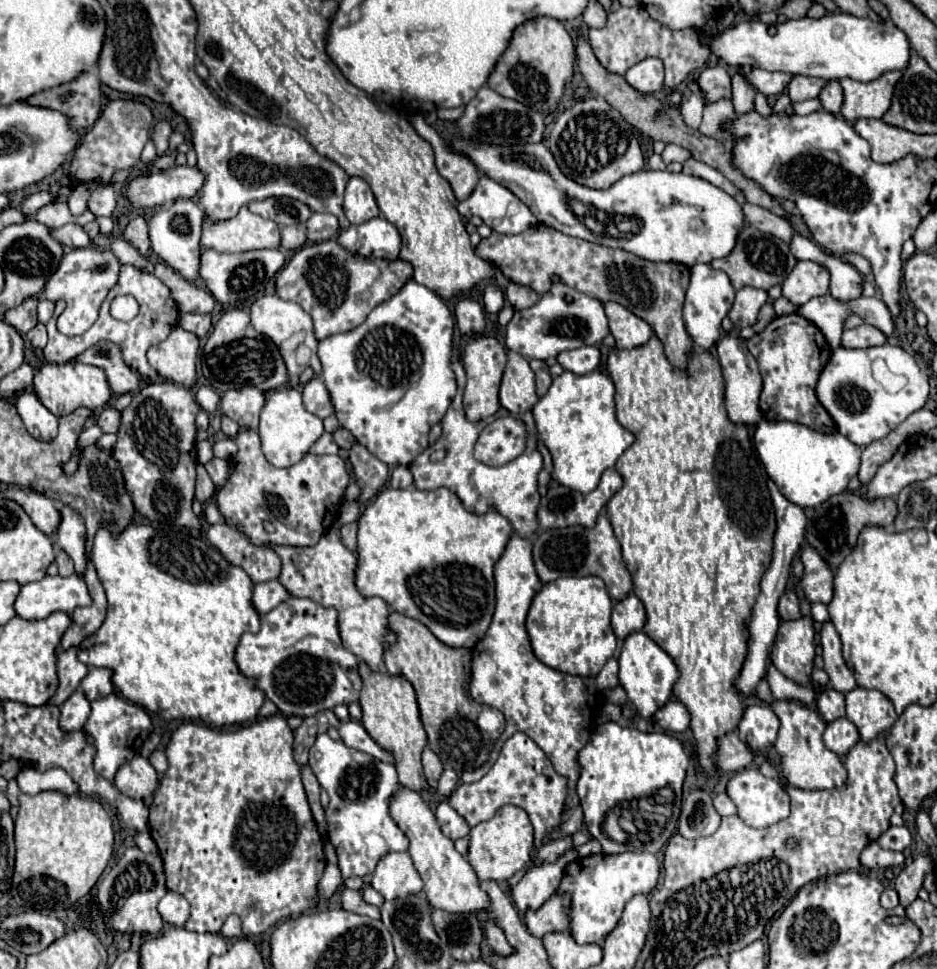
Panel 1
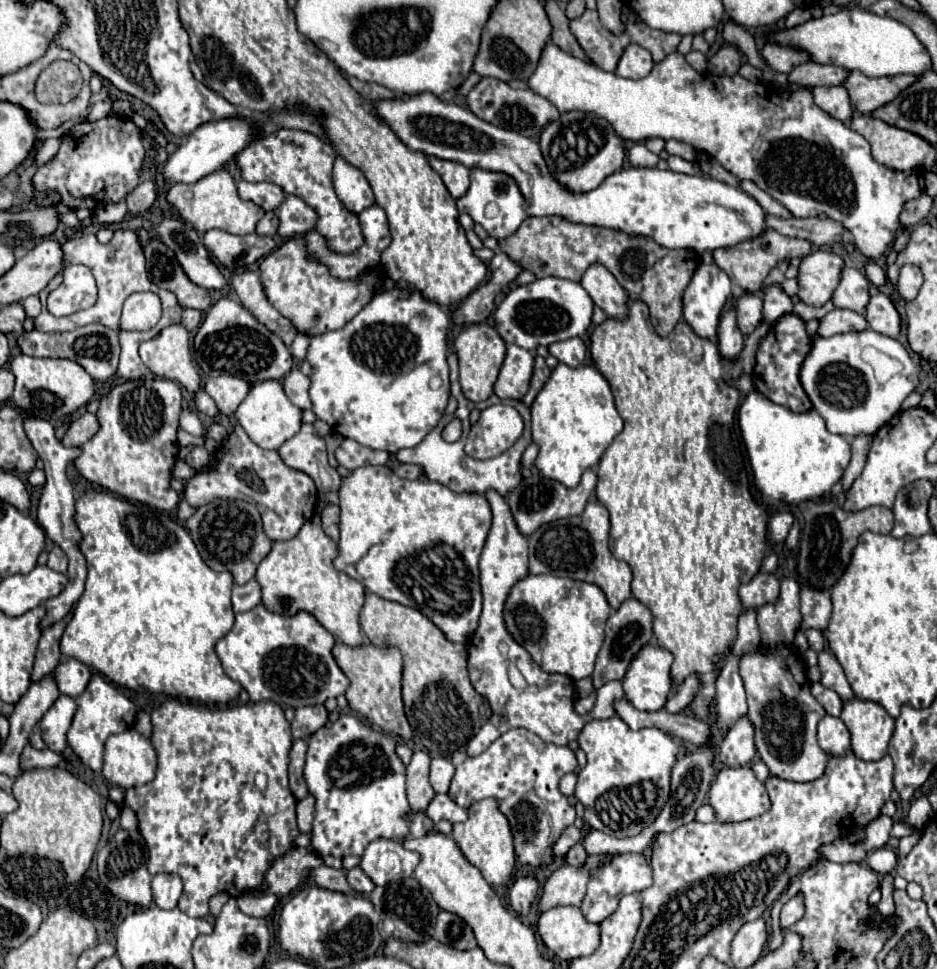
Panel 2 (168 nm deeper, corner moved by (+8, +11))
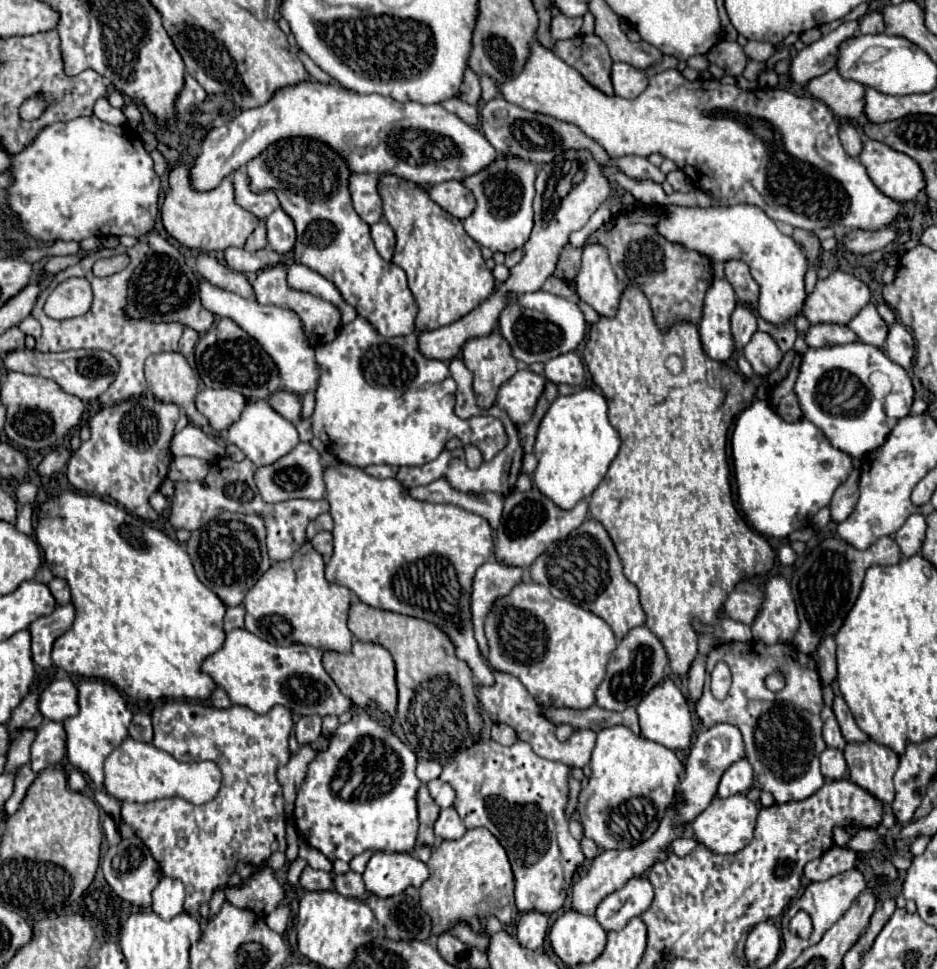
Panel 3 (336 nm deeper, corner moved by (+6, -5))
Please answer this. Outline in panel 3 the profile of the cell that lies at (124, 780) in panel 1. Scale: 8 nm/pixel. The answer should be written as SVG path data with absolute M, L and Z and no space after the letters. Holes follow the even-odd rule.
M126 738L104 762L104 788L120 802L152 802L160 798L184 798L192 804L204 804L218 794L220 768L214 762L178 762L168 752L158 750L152 744Z

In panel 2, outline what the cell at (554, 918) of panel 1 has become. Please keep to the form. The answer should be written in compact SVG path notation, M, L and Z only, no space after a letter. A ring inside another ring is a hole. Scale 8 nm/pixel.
M614 854L608 856L588 856L586 862L578 868L564 864L552 872L544 886L544 894L538 900L538 910L546 912L554 906L580 906L584 900L588 876L596 864L604 864L604 860L612 860Z

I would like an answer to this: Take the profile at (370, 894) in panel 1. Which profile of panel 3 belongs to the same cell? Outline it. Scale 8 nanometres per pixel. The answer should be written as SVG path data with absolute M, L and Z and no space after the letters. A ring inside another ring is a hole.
M346 872L342 876L336 876L334 886L336 886L336 892L346 896L346 898L354 898L354 900L360 900L360 902L368 902L368 898L370 898L370 894L364 886L362 874Z

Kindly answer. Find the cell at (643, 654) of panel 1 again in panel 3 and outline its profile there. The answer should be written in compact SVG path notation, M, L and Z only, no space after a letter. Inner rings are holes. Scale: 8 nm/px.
M666 676L662 682L658 682L636 706L638 718L640 718L640 728L642 728L642 736L646 740L658 742L666 748L672 750L682 750L690 744L690 736L692 736L692 716L690 716L690 708L688 708L688 700L684 698L684 694L676 688L676 684Z

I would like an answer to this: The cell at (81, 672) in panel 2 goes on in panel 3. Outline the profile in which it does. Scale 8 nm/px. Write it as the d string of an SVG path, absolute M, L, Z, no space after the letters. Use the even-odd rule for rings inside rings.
M56 678L50 682L38 702L40 712L54 722L62 722L78 712L78 686L68 678Z

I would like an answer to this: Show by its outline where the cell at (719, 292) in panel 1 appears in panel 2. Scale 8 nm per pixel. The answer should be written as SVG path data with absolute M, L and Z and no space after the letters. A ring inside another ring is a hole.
M700 264L684 292L684 320L700 338L716 336L728 296L732 296L728 274L716 264Z

